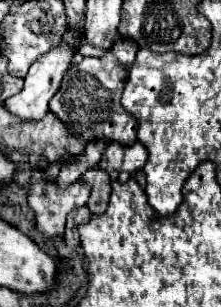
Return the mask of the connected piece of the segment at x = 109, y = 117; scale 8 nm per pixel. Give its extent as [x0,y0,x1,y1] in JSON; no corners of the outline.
[50,41,138,145]

